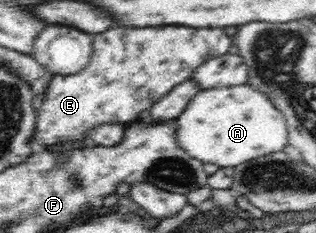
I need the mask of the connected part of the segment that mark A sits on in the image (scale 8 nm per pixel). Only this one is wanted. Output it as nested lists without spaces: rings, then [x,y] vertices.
[[[247,84],[197,91],[175,121],[177,145],[189,157],[200,160],[204,165],[214,164],[218,168],[233,168],[249,160],[283,151],[288,144],[286,118],[274,107],[268,96]]]

